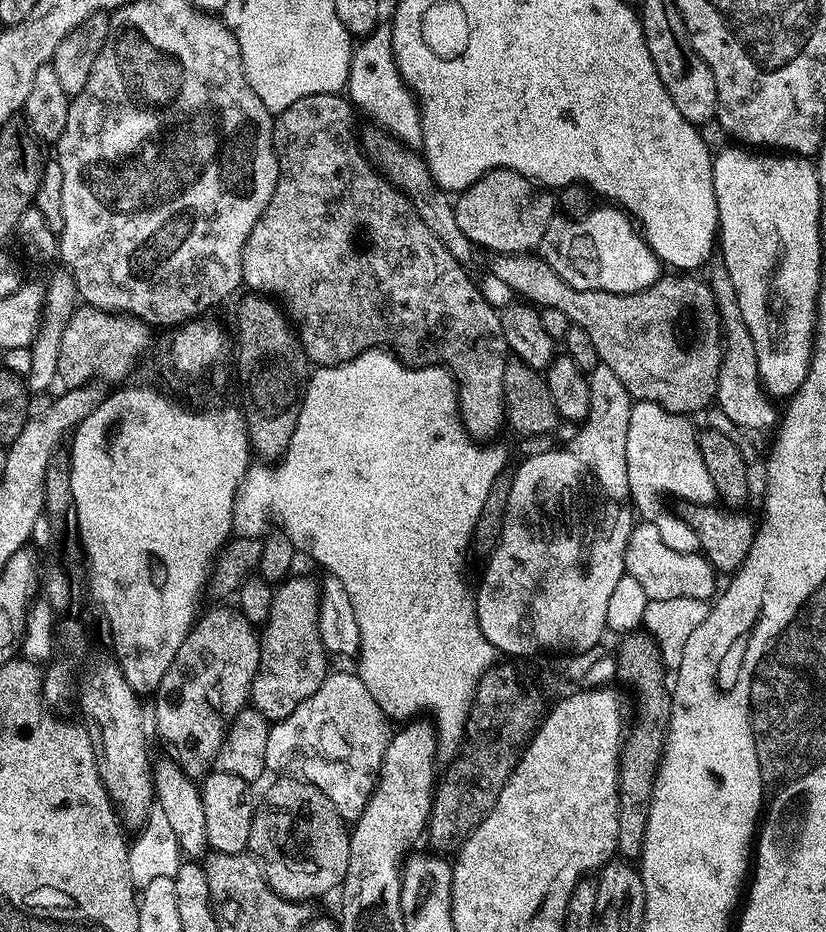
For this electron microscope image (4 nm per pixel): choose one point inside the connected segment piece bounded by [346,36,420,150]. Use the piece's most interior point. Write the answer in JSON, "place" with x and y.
{"place":[375,76]}

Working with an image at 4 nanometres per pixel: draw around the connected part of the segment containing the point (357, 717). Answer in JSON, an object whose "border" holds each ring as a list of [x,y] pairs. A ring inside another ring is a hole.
{"border":[[[325,675],[286,718],[267,729],[266,758],[269,769],[312,784],[331,796],[349,821],[355,822],[362,816],[362,800],[370,787],[366,770],[372,768],[376,777],[382,773],[382,754],[392,735],[383,710],[359,678]]]}

